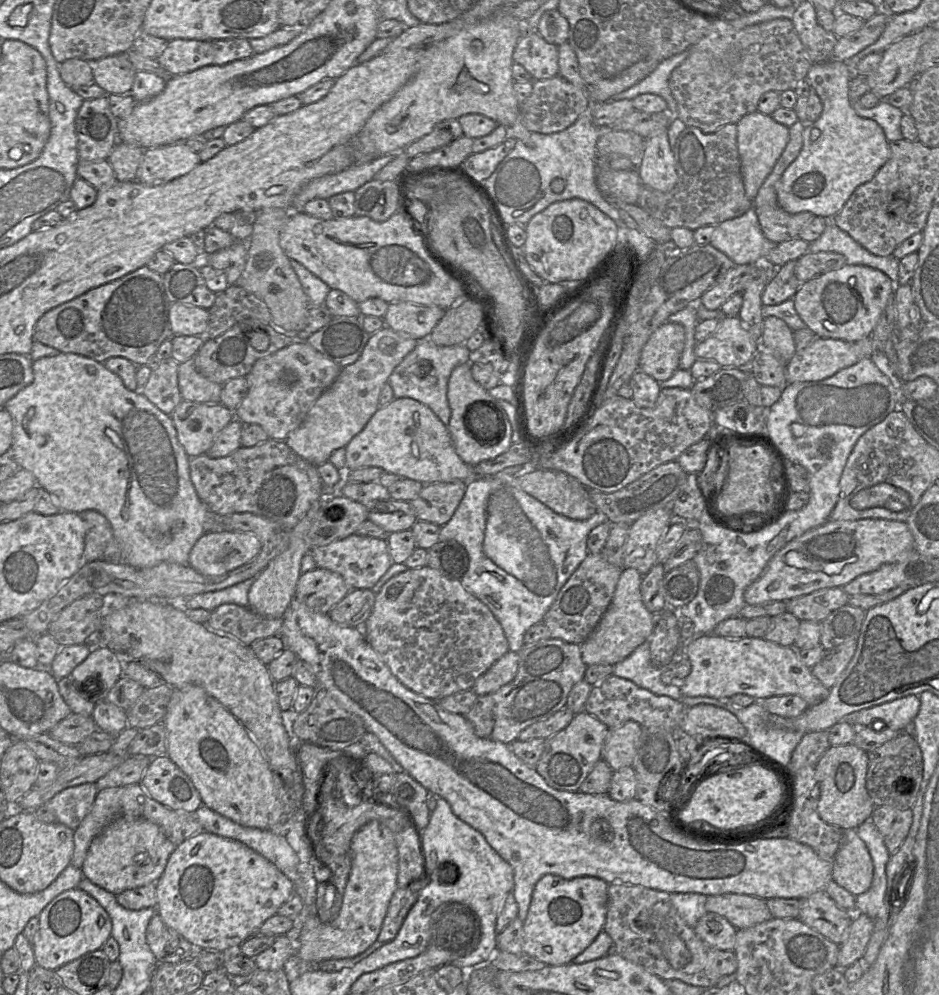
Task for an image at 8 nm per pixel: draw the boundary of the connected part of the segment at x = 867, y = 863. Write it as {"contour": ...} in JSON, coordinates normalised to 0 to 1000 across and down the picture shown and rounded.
{"contour":[[[898,833],[895,851],[886,864],[886,885],[909,901],[922,896],[929,887],[931,870],[911,833]]]}

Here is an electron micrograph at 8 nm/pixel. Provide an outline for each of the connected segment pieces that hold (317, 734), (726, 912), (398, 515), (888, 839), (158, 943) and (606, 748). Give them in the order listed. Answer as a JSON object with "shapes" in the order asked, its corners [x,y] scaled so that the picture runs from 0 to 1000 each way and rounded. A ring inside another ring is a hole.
{"shapes":[[[[338,691],[334,703],[326,714],[313,725],[312,733],[321,746],[328,746],[354,755],[366,755],[371,750],[382,747],[391,737],[387,725],[361,710],[345,692]]],[[[789,898],[754,901],[753,918],[763,918],[773,923],[785,935],[802,932],[822,924],[816,905]]],[[[417,501],[400,507],[399,512],[393,514],[392,523],[412,536],[437,533],[445,524],[437,505]]],[[[934,810],[929,817],[928,824],[940,841],[948,859],[951,859],[968,837],[972,826],[972,815],[969,812]]],[[[168,918],[157,931],[155,945],[168,968],[192,968],[204,964],[209,957],[209,953],[179,932]]],[[[668,725],[657,732],[649,733],[641,753],[641,764],[653,775],[673,770],[683,735],[683,729],[675,725]]]]}

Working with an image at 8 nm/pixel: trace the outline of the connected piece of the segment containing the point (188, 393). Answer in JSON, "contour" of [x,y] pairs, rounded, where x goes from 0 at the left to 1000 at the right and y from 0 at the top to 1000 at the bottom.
{"contour":[[[202,360],[190,367],[190,389],[195,403],[233,406],[236,387],[216,379]]]}

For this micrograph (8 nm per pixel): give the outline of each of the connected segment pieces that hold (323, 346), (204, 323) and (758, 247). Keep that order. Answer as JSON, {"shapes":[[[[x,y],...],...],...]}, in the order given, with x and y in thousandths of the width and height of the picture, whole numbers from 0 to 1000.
{"shapes":[[[[355,319],[326,344],[363,370],[374,367],[383,359],[394,339],[387,330],[386,319]]],[[[183,305],[180,308],[179,320],[184,337],[218,339],[223,323],[223,314],[219,311]]],[[[803,208],[787,218],[765,225],[756,245],[773,255],[785,266],[804,265],[808,260],[817,257],[827,246],[814,237]]]]}

